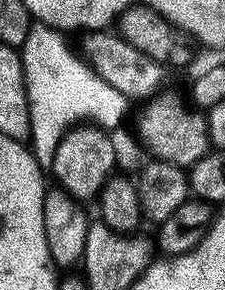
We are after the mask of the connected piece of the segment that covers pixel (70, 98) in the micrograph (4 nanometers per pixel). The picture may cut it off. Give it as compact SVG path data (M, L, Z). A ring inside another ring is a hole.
M41 24L31 25L24 44L20 47L22 55L22 74L26 78L26 95L30 101L30 138L34 158L39 166L49 168L54 159L54 153L58 145L54 138L62 138L58 130L62 130L62 122L70 122L74 114L86 114L90 110L90 102L94 98L102 98L102 94L110 94L106 90L106 82L99 76L93 67L82 70L66 49L71 43L58 42L54 38L54 31L46 34L46 26ZM42 82L42 86L38 86ZM46 82L54 82L54 98L50 98L50 90L46 90Z

